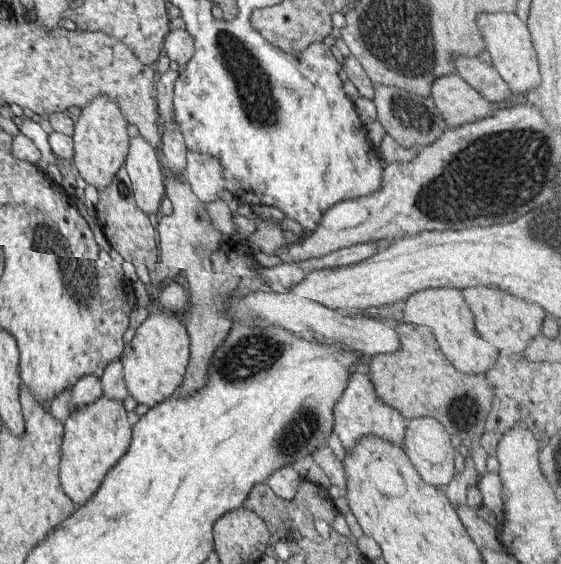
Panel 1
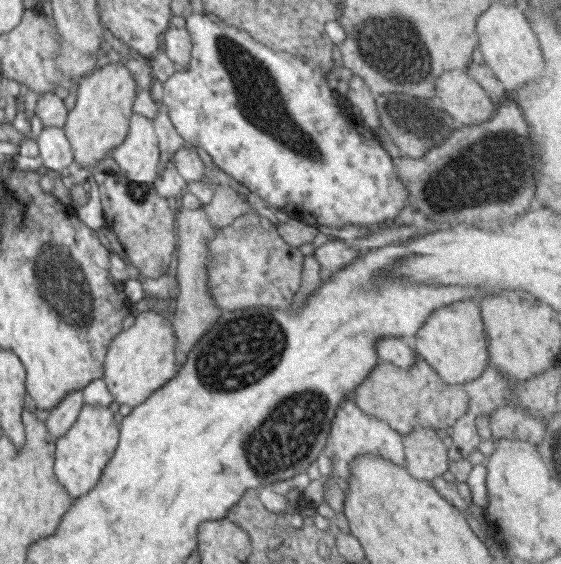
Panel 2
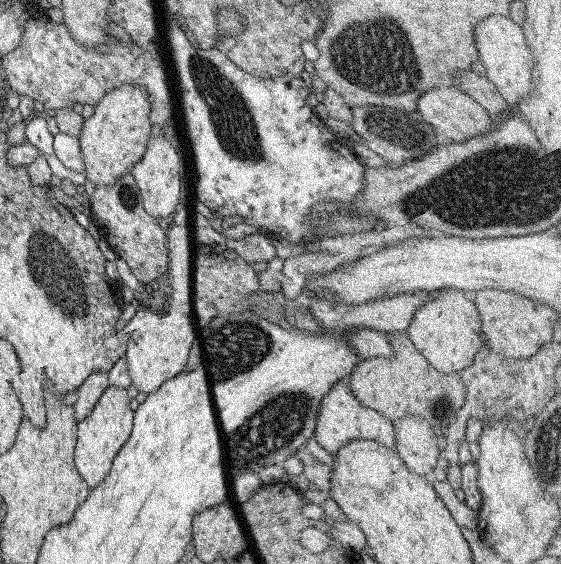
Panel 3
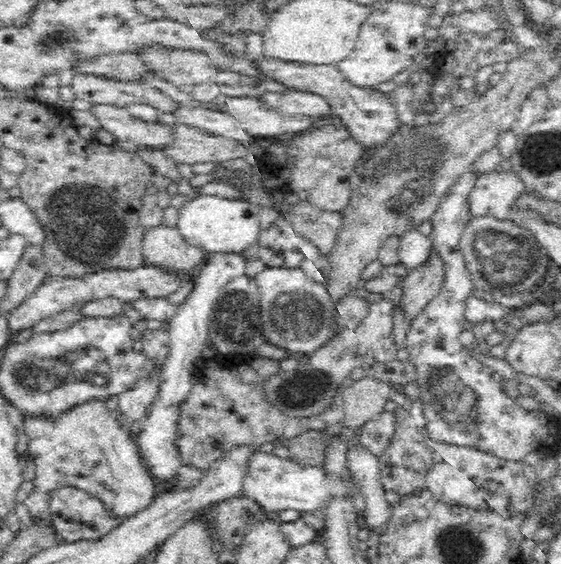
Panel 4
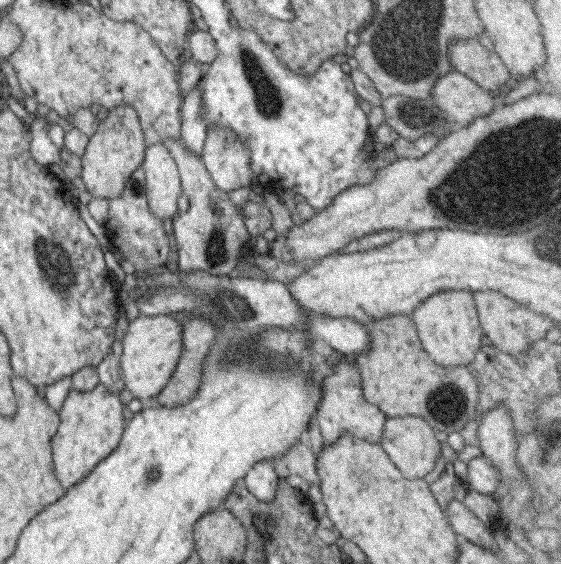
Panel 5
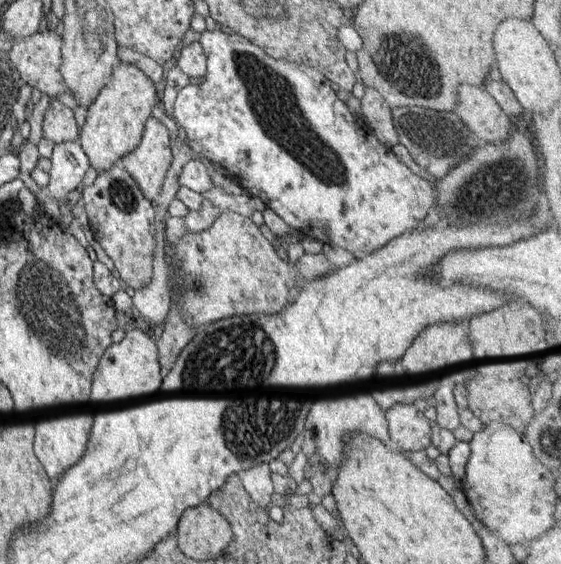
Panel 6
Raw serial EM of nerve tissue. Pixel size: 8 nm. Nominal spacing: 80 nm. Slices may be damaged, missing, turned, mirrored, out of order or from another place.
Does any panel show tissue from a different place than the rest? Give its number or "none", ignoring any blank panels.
4

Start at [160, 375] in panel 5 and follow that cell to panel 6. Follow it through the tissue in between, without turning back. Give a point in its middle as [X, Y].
[127, 378]

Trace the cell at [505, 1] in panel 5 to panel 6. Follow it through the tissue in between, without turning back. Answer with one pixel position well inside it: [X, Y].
[527, 64]

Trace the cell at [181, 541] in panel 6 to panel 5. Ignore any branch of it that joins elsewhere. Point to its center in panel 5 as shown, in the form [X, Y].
[220, 540]

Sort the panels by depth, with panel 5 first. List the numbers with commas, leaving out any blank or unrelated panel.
5, 1, 3, 2, 6

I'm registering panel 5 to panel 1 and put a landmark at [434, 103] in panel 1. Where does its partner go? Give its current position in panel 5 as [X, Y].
[442, 103]

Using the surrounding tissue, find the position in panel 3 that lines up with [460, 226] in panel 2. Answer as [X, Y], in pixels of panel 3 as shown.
[480, 236]

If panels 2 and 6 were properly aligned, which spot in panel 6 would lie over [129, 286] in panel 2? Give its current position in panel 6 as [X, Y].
[119, 301]

